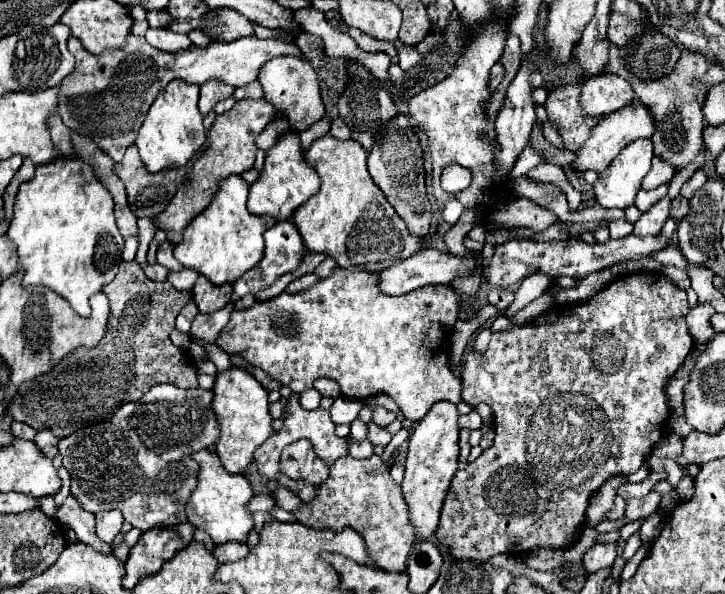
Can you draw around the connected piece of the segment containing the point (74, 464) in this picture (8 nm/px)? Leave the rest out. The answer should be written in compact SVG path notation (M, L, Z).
M155 385L143 399L121 405L107 421L83 427L59 439L63 467L71 475L71 493L83 509L91 513L119 509L133 527L149 531L153 527L173 527L185 523L185 505L197 485L199 465L189 457L193 451L211 449L219 439L217 421L211 407L213 393L205 389L179 389L175 385Z

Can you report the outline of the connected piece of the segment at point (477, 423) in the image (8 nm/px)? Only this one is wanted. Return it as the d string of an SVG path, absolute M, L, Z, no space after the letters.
M471 411L469 415L461 415L459 417L459 427L467 427L467 429L479 429L481 427L481 417Z

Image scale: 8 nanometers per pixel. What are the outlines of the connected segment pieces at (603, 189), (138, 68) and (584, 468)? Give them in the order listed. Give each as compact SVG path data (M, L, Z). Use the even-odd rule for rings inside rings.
M637 139L629 143L611 165L599 173L593 183L595 199L603 207L625 209L635 203L635 195L641 189L641 179L651 169L653 159L653 141Z
M129 35L127 45L117 51L103 51L103 55L91 55L79 39L69 39L69 49L77 63L71 75L61 83L57 113L71 131L79 131L95 139L95 143L113 159L121 161L125 149L135 143L137 131L155 101L157 93L173 79L183 79L187 83L203 85L207 79L223 79L233 87L243 87L257 81L263 63L279 55L291 55L305 59L303 51L295 41L287 39L257 39L243 37L231 43L211 43L205 49L189 47L179 53L165 53L151 47L145 37Z
M632 273L616 279L599 293L595 293L585 305L571 305L559 307L557 313L551 315L551 309L537 317L527 325L513 327L509 331L499 331L491 335L491 343L485 355L477 355L473 349L465 351L465 365L463 365L463 401L469 405L487 403L495 415L495 443L491 449L485 449L467 469L457 471L451 493L447 495L447 503L441 511L441 523L437 527L437 541L443 543L455 557L459 559L475 559L487 561L499 553L523 553L537 547L551 547L551 549L565 549L567 539L573 537L585 521L585 509L589 505L591 493L595 493L609 477L613 475L629 475L635 473L643 461L651 455L653 445L663 437L663 425L669 417L667 399L665 399L665 383L675 375L681 367L683 359L693 347L693 339L685 325L685 315L689 311L687 293L675 287L665 275L657 273Z

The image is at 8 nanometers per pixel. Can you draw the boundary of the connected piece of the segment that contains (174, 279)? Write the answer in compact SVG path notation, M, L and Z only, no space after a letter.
M181 269L181 271L169 273L169 279L167 279L167 281L169 281L175 289L179 289L179 291L191 291L197 277L199 277L199 271L197 271L197 269Z

